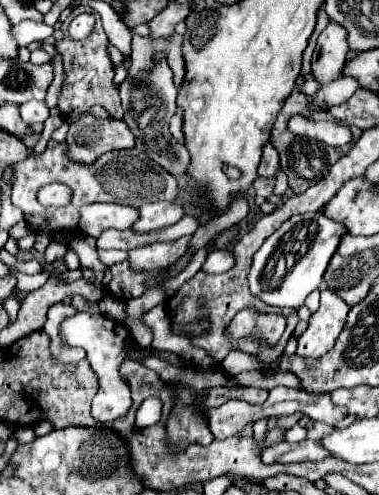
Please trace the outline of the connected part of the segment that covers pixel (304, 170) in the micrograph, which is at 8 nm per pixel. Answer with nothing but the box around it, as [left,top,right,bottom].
[272,90,350,194]

